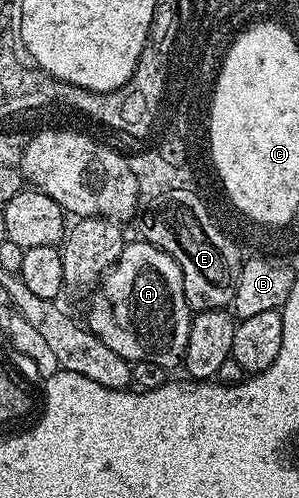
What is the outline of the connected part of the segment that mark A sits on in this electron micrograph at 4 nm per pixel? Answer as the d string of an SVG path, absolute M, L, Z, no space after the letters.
M141 238L135 240L135 244L127 243L123 247L120 258L102 277L93 293L95 296L90 304L90 313L84 320L90 331L100 338L100 342L116 350L120 358L127 362L156 362L170 370L173 369L173 364L183 363L190 333L192 313L184 298L184 278L180 274L180 266L176 266L176 262L171 256L164 254L164 250L147 244Z

